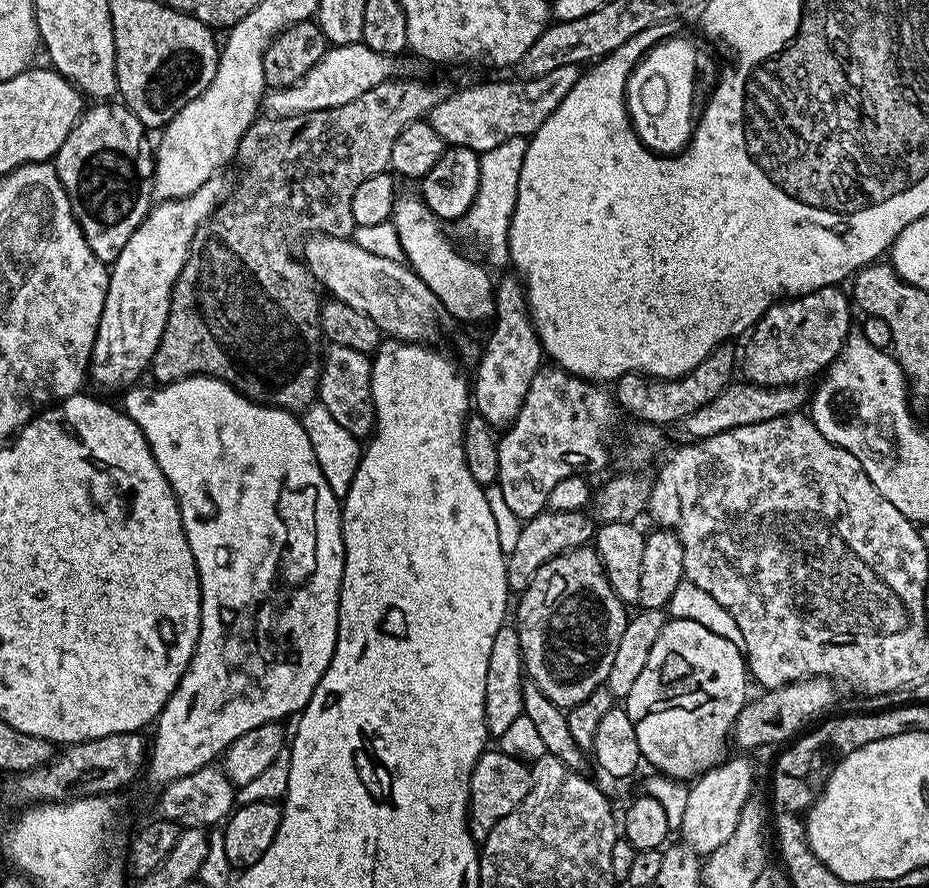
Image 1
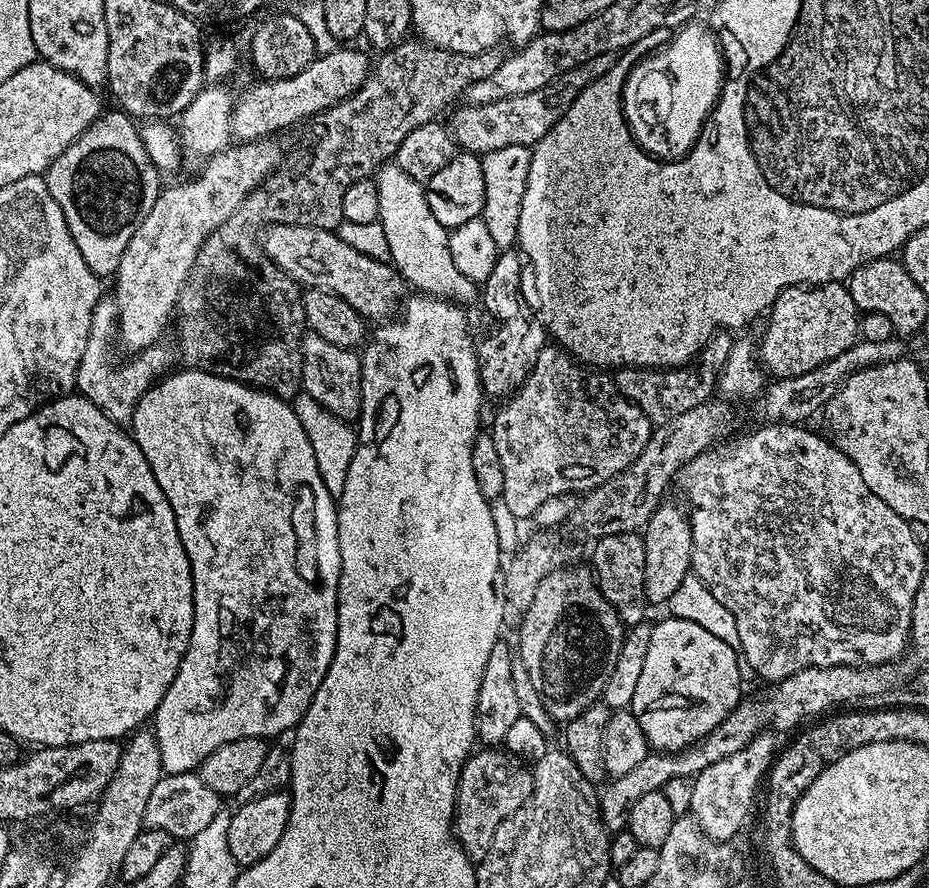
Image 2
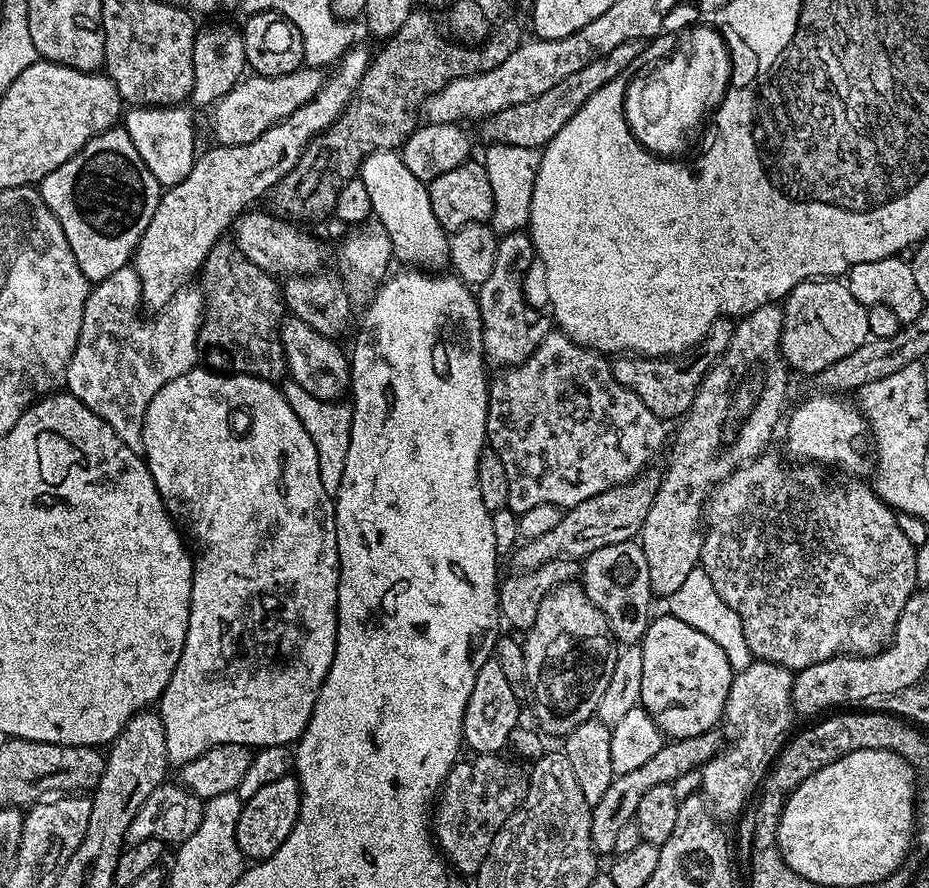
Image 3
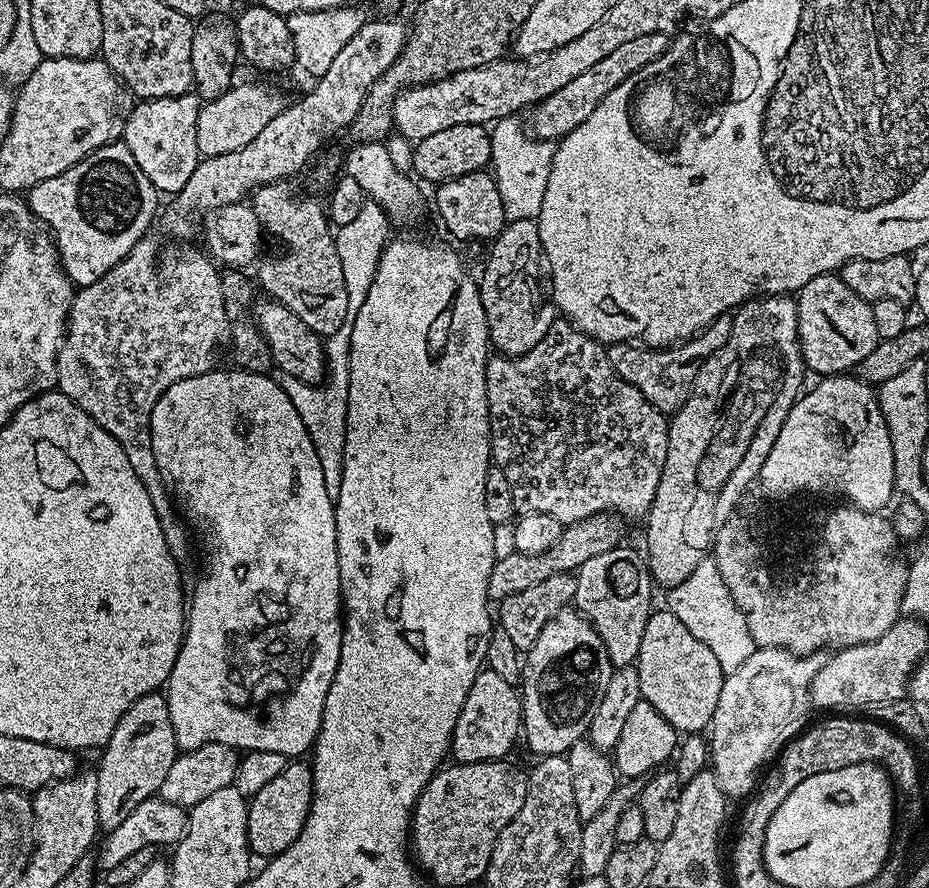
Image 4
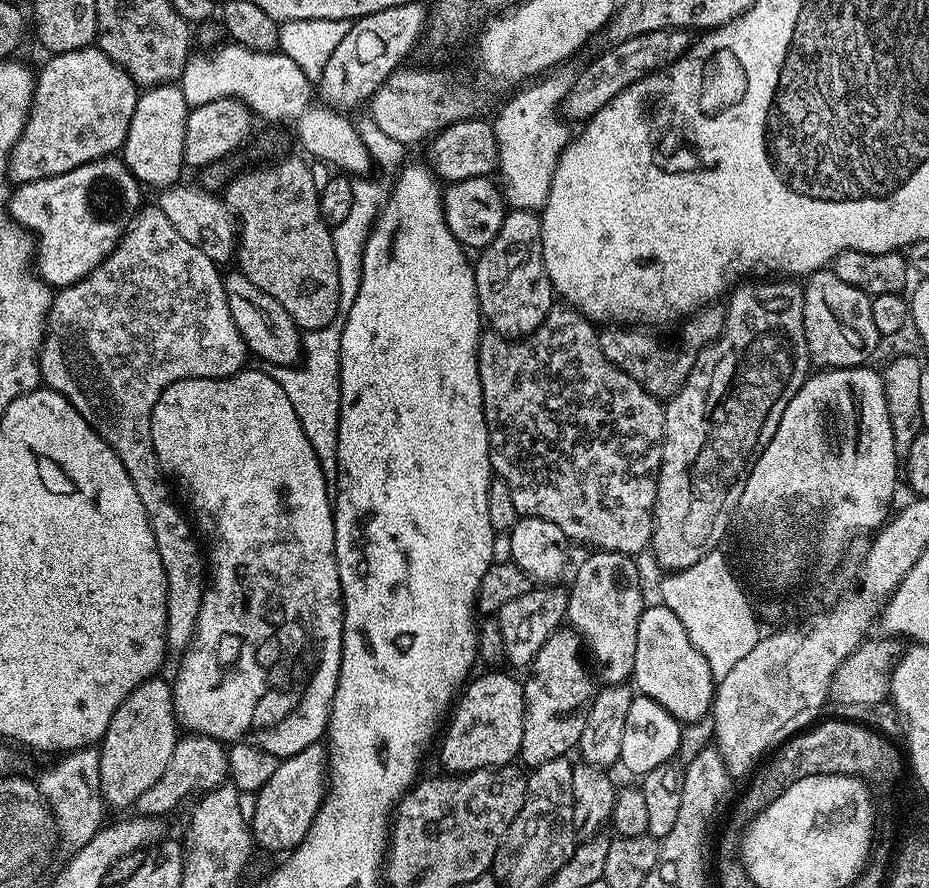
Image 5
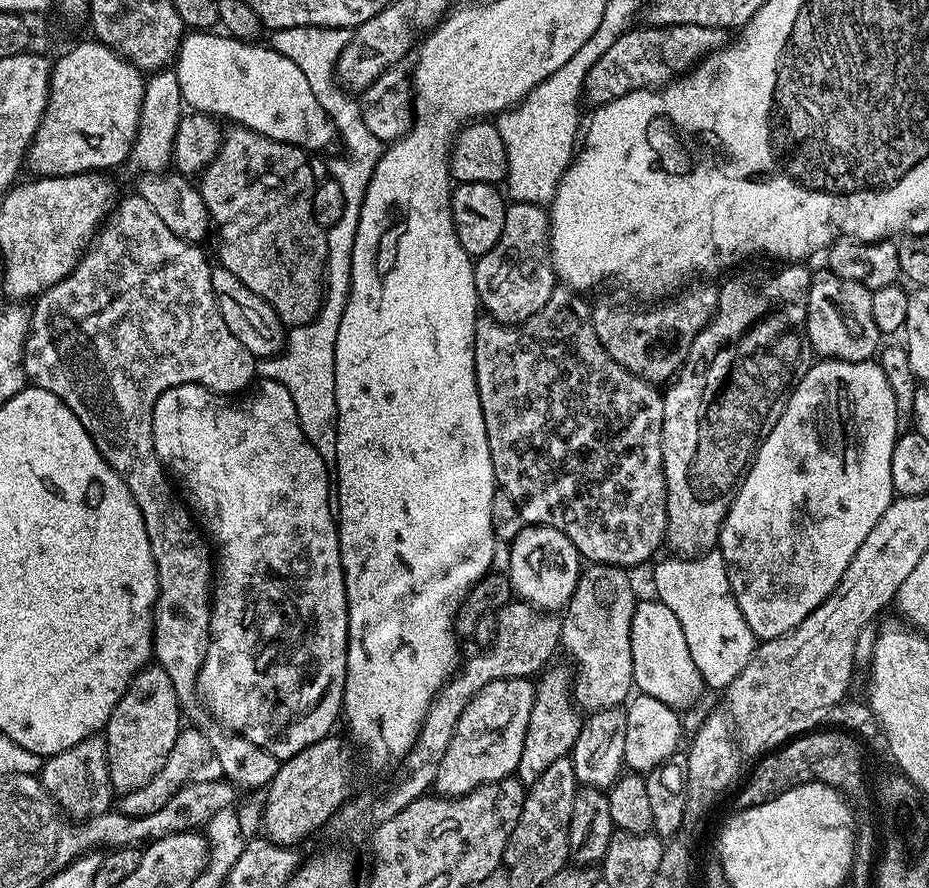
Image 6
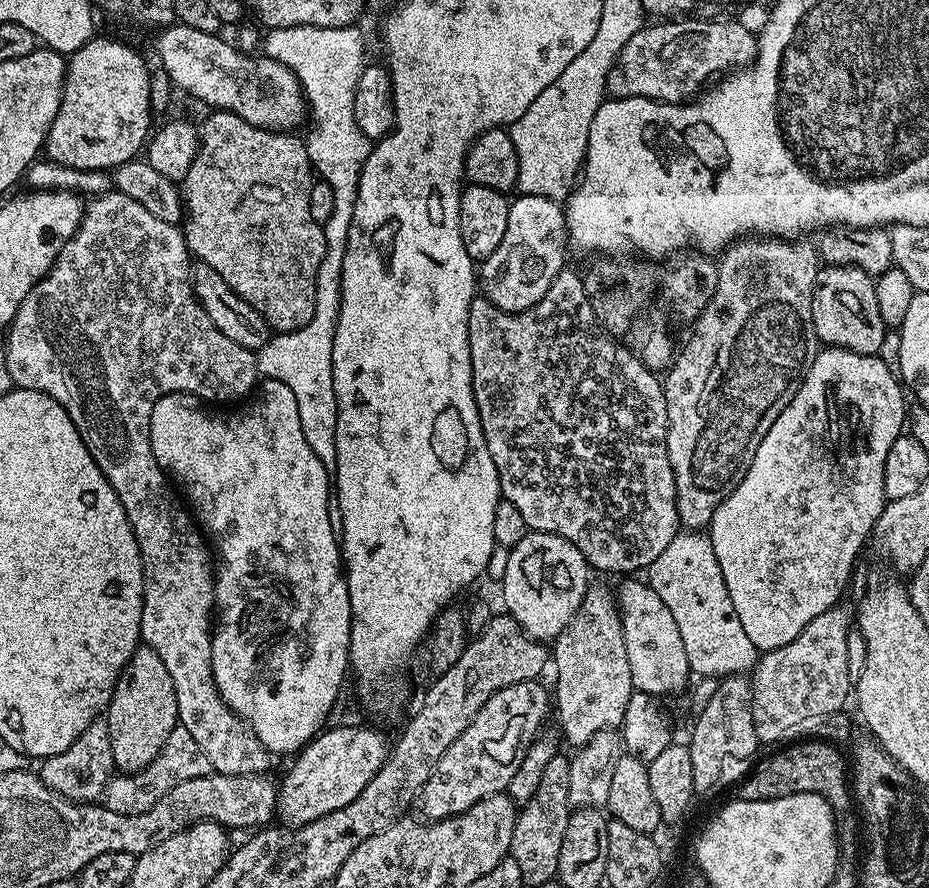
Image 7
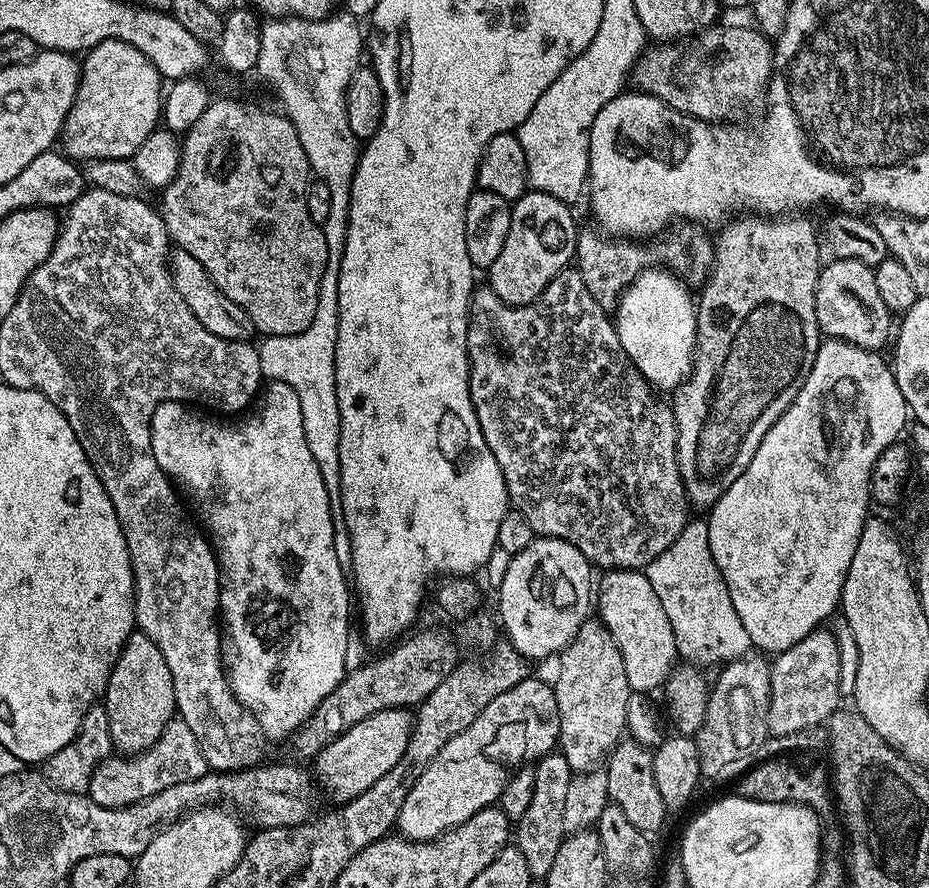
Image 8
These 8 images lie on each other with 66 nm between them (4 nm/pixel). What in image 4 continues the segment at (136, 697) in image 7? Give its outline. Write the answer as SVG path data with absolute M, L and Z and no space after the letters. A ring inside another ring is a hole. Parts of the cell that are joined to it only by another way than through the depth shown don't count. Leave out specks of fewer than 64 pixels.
M159 691L138 698L138 702L134 702L130 710L118 718L114 734L110 734L108 743L99 753L100 765L95 765L94 768L98 782L100 828L109 830L118 826L139 803L155 797L162 782L166 782L166 774L170 771L170 766L174 766L177 755L167 699Z

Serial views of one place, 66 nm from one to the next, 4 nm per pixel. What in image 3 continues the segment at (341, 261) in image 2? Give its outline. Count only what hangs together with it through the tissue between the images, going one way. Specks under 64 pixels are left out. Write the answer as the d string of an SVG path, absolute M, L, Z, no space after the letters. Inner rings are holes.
M249 210L243 213L234 224L236 249L246 259L254 262L254 266L258 266L262 271L271 272L280 278L310 276L314 272L321 271L320 244L310 233L303 232L300 229L303 227L297 226L271 211L268 211L269 213L256 211Z

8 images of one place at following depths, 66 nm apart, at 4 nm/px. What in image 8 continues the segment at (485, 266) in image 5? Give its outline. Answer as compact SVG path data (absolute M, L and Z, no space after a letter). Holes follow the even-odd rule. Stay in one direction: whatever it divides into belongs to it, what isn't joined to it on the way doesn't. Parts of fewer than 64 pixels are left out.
M529 190L512 204L512 217L510 218L510 234L506 234L506 243L498 258L486 269L487 287L492 289L502 302L522 306L534 302L546 290L546 286L553 280L562 269L573 263L576 254L576 234L578 223L572 217L573 209L564 201L554 198L545 192Z

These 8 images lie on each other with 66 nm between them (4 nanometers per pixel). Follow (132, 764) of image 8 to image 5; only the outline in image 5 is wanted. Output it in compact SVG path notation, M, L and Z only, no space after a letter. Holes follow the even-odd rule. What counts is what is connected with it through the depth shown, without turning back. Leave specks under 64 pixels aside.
M184 734L177 739L174 754L170 754L170 762L166 770L162 770L162 778L158 778L158 782L154 782L154 786L150 786L150 790L146 790L146 794L136 800L134 808L139 815L164 818L187 796L208 793L228 779L228 748L209 736Z

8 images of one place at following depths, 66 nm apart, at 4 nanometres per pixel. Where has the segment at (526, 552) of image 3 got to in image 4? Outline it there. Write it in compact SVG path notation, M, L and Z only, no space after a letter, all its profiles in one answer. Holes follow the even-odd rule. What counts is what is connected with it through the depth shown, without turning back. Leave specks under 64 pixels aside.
M605 513L591 515L590 518L580 519L576 523L567 525L561 531L558 542L550 549L543 551L542 554L530 555L516 551L509 557L497 559L494 567L491 568L490 579L487 582L489 599L499 602L510 597L511 594L534 586L537 582L577 571L587 559L617 547L621 541L619 538L622 530L610 520L613 519Z

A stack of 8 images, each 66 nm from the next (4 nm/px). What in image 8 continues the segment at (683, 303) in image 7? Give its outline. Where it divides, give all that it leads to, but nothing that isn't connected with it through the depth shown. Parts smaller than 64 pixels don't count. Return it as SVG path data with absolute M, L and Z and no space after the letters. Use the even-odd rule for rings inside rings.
M676 220L651 238L617 238L592 228L581 227L577 231L574 266L582 274L586 290L594 294L594 302L605 310L615 309L621 294L645 268L663 266L692 290L703 288L712 272L716 246L713 237L704 233L705 225L695 220Z

